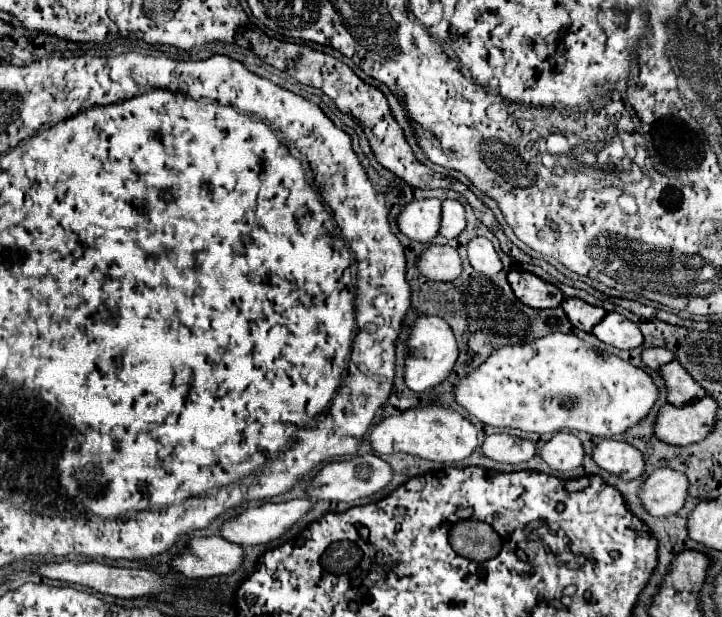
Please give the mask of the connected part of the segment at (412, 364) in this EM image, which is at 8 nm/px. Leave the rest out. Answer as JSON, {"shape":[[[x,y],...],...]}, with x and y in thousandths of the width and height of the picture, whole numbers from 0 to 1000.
{"shape":[[[582,512],[568,538],[565,561],[568,561],[568,571],[562,580],[560,619],[568,632],[573,632],[573,635],[598,632],[626,606],[629,590],[634,583],[634,561],[632,561],[632,548],[626,541],[626,532],[612,515]]]}

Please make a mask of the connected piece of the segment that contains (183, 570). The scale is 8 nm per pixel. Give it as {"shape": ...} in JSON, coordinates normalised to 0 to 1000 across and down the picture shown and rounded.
{"shape":[[[307,869],[266,872],[263,888],[235,911],[235,917],[260,937],[288,937],[324,930],[338,914],[338,885],[316,878]]]}

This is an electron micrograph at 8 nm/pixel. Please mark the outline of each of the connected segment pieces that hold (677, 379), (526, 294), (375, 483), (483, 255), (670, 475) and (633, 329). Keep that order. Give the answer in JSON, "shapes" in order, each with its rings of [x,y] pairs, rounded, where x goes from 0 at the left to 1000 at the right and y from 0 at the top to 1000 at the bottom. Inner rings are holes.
{"shapes":[[[[928,587],[914,596],[920,619],[925,626],[925,652],[934,658],[947,658],[953,652],[978,642],[978,632],[942,593],[942,587]]],[[[709,438],[704,444],[704,457],[720,489],[737,499],[770,499],[781,489],[781,476],[767,460],[753,457],[737,441]]],[[[504,736],[504,739],[490,739],[485,746],[471,746],[471,749],[457,749],[452,752],[443,768],[435,775],[432,791],[427,794],[429,810],[476,810],[488,814],[496,807],[515,804],[526,794],[532,794],[543,781],[543,759],[537,749],[532,749],[526,739],[518,736]]],[[[668,382],[654,386],[648,392],[648,418],[651,418],[654,434],[670,447],[687,447],[695,438],[690,408],[684,405],[676,386],[668,386]]],[[[931,759],[906,762],[889,788],[886,807],[903,836],[928,836],[945,827],[956,794],[953,771]]],[[[845,506],[837,512],[837,519],[823,528],[820,541],[834,551],[837,558],[853,561],[859,567],[878,567],[892,558],[892,545],[886,532],[867,512],[856,506]]]]}

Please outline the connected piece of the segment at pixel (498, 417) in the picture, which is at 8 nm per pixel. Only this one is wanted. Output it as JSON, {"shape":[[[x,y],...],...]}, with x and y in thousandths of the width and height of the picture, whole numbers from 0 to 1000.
{"shape":[[[778,538],[759,541],[759,548],[748,548],[726,561],[698,561],[681,571],[676,587],[632,622],[629,635],[637,658],[679,690],[717,694],[745,703],[806,697],[834,710],[864,703],[864,697],[886,687],[900,671],[914,639],[906,616],[889,596],[881,596],[856,577],[823,571],[801,545]]]}

